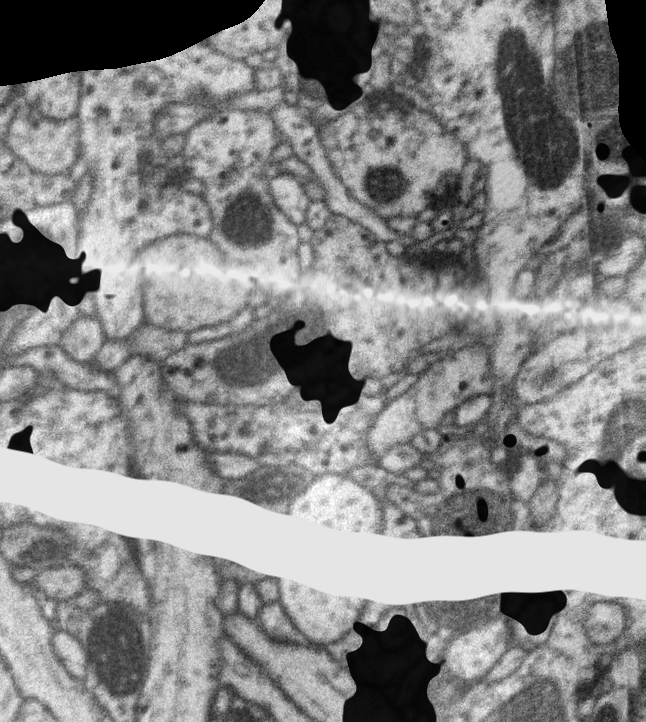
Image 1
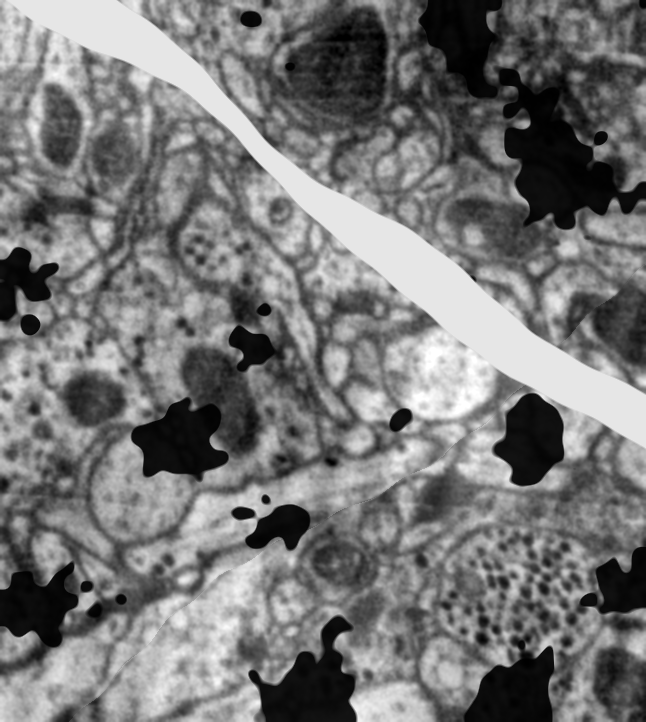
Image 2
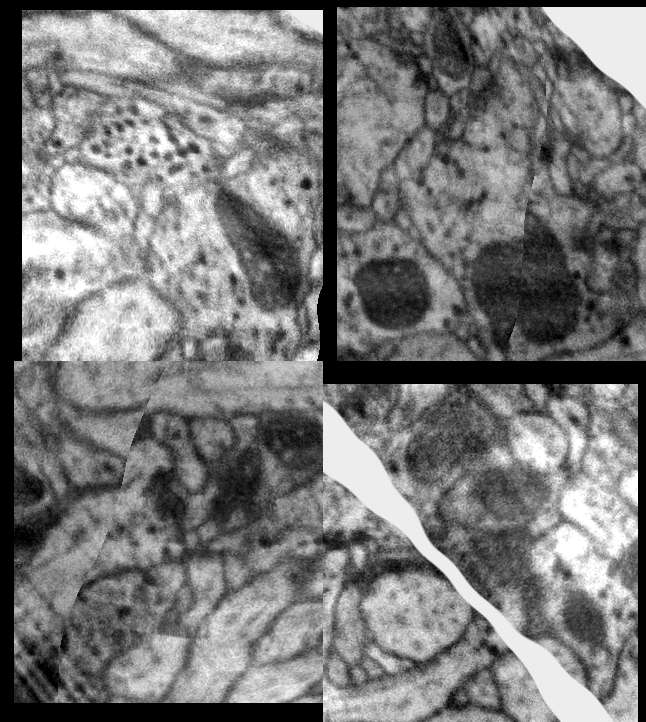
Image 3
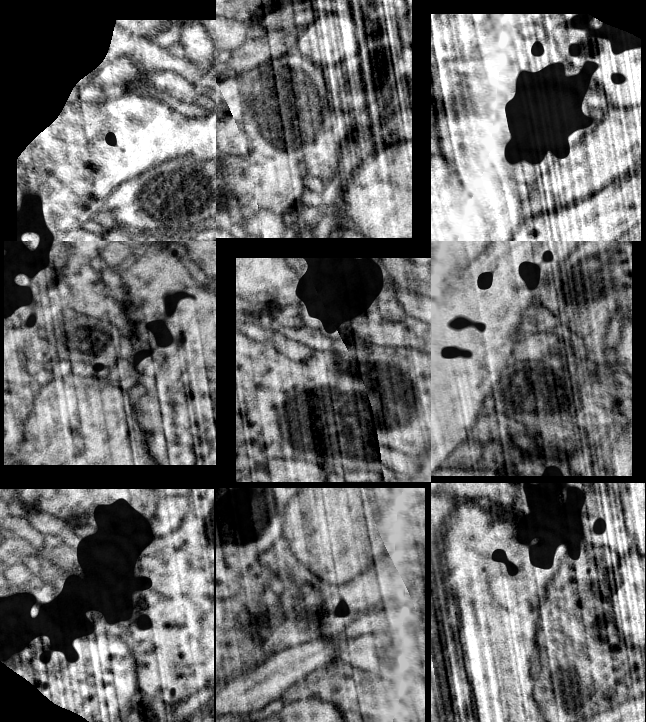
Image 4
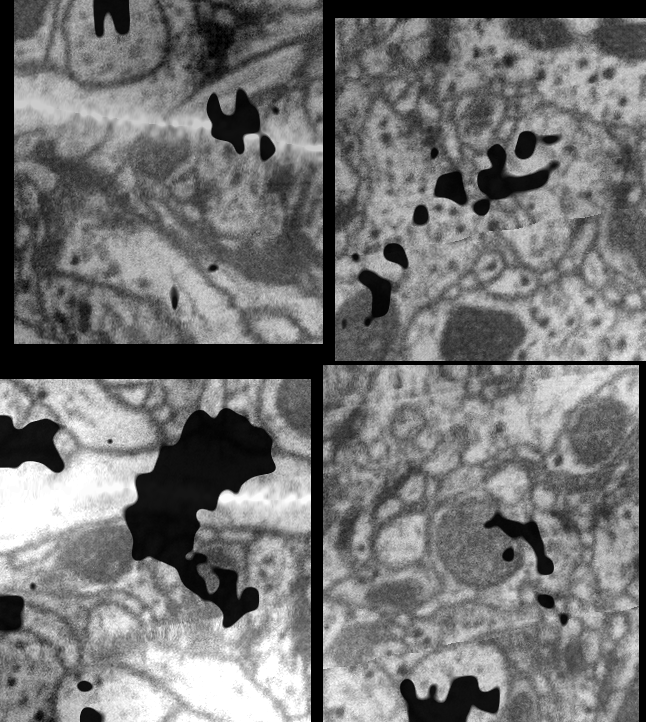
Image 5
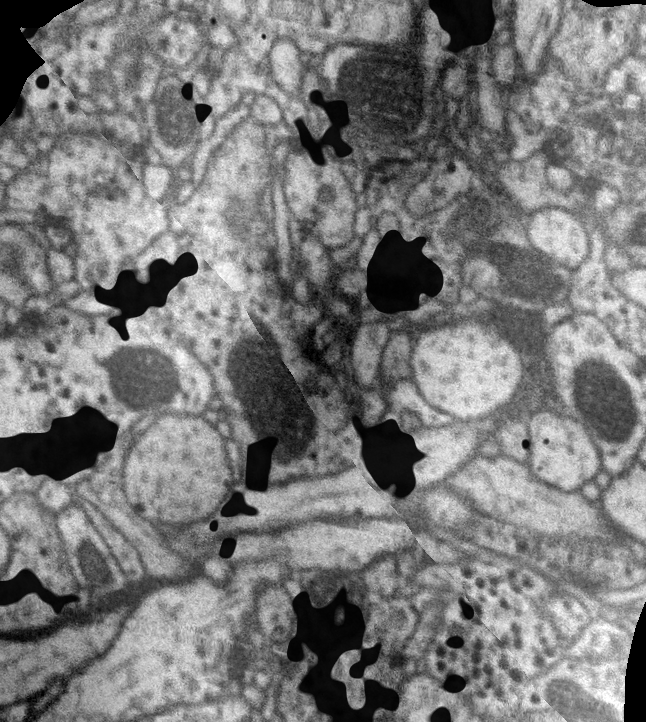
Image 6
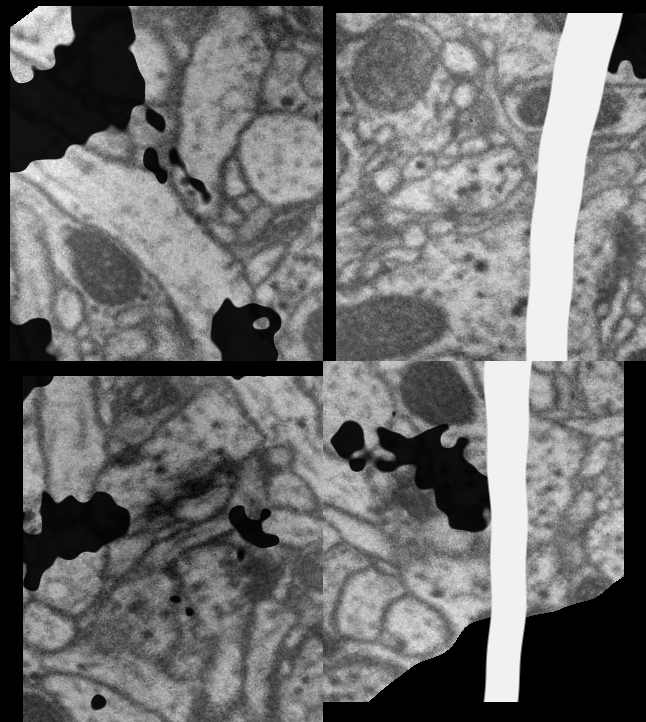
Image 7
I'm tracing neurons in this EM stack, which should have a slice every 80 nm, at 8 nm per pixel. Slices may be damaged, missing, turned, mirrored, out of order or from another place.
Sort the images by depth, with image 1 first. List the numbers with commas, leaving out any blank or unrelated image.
1, 7, 5, 4, 3, 6, 2

